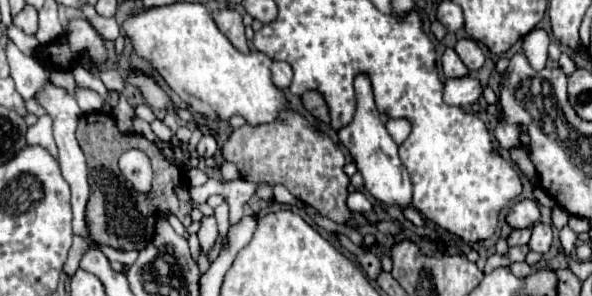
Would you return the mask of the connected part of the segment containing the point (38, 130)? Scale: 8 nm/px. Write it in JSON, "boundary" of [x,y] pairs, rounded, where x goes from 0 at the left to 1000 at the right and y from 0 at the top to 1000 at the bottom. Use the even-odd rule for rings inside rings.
{"boundary":[[[81,389],[64,399],[59,422],[49,429],[42,453],[46,490],[73,493],[93,534],[93,480],[90,480],[88,402]]]}

